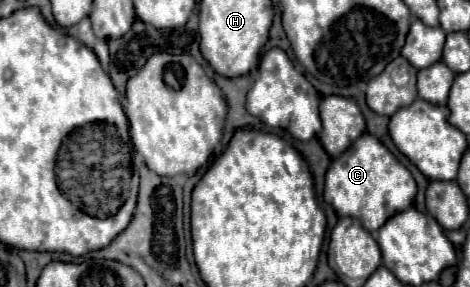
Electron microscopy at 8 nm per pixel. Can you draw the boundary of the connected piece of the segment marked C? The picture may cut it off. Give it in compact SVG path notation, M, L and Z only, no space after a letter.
M362 133L352 147L336 157L326 171L324 201L336 209L338 215L352 215L376 231L388 217L412 205L416 195L416 181L410 171L370 133Z

